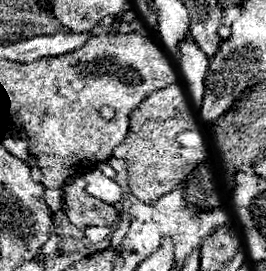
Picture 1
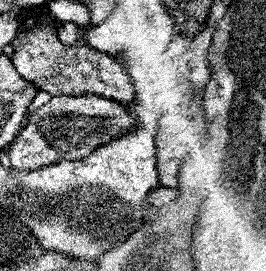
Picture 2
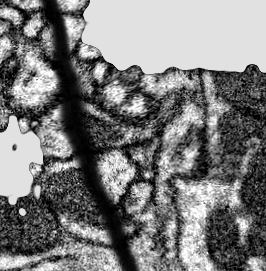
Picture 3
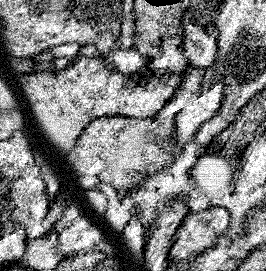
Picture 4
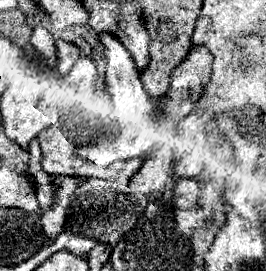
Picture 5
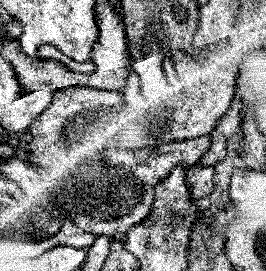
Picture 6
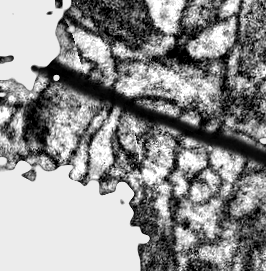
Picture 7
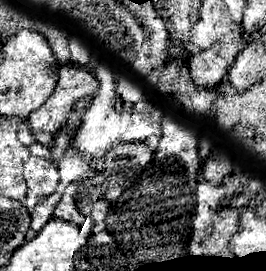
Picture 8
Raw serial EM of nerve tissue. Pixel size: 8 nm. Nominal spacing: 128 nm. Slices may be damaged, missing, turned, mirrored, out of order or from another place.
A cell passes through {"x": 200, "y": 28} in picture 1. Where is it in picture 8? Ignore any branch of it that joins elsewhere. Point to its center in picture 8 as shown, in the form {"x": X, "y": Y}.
{"x": 207, "y": 69}

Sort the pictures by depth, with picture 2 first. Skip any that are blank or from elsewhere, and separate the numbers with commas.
2, 3, 6, 5, 8, 7, 4, 1

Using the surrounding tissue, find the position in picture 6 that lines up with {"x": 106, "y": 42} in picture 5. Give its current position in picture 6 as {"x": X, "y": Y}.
{"x": 98, "y": 62}

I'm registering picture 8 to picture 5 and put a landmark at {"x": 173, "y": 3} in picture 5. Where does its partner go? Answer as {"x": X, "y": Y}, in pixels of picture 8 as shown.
{"x": 183, "y": 20}

